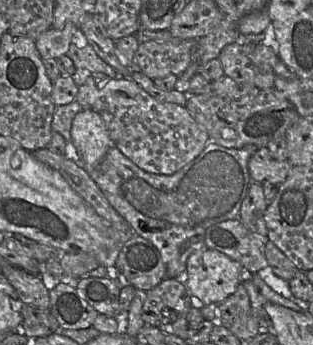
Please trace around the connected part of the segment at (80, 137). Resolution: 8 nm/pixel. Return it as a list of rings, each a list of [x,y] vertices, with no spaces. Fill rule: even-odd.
[[[81,109],[71,127],[72,158],[83,167],[96,167],[108,150],[115,146],[101,116],[90,109]]]

